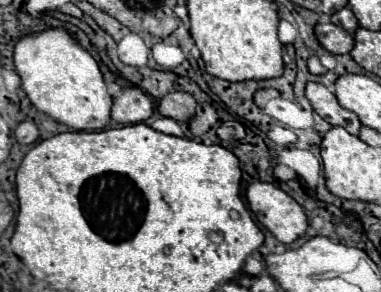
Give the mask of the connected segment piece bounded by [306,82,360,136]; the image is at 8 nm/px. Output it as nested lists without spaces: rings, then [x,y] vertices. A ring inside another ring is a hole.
[[[308,82],[306,84],[306,98],[310,100],[314,112],[318,112],[318,116],[322,116],[328,124],[332,126],[342,126],[346,128],[350,134],[358,134],[360,130],[360,120],[354,112],[350,110],[344,110],[336,96],[322,84],[316,84],[316,82]]]

